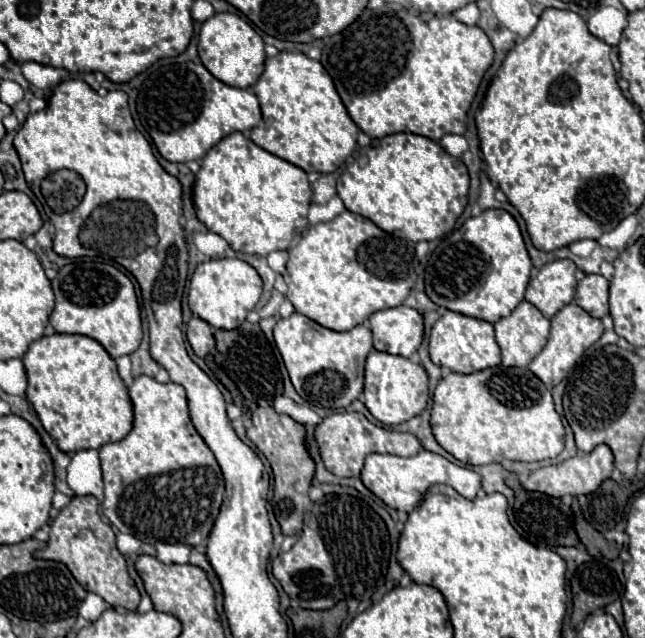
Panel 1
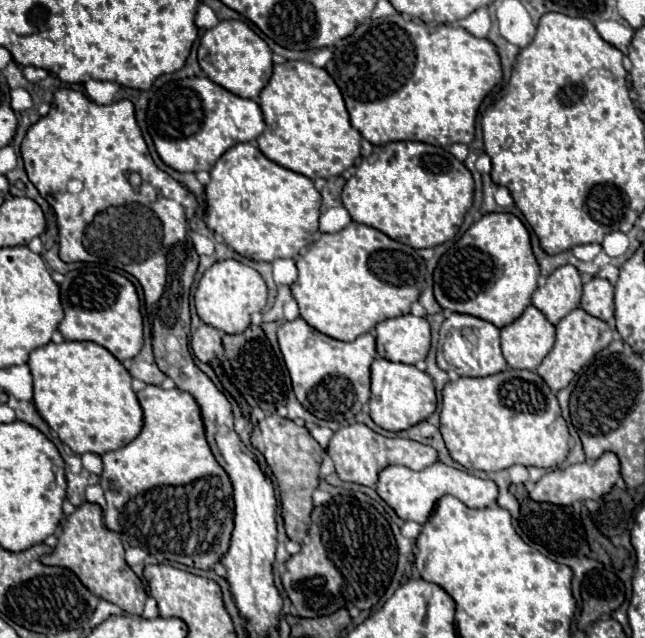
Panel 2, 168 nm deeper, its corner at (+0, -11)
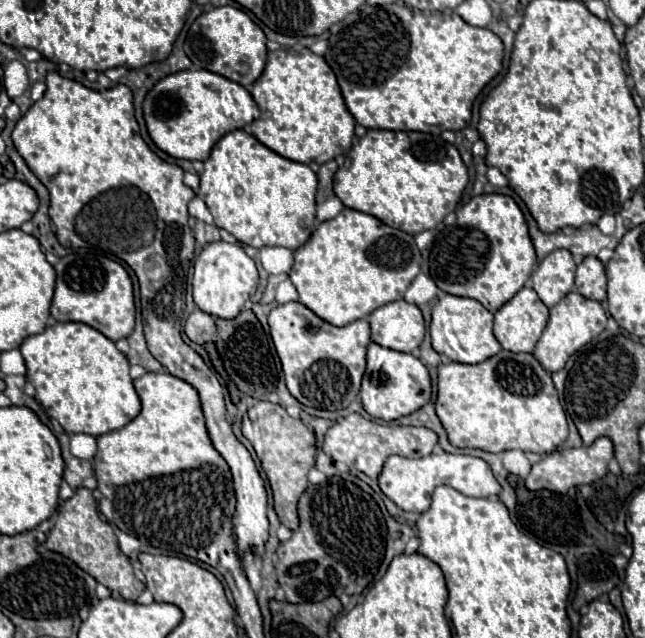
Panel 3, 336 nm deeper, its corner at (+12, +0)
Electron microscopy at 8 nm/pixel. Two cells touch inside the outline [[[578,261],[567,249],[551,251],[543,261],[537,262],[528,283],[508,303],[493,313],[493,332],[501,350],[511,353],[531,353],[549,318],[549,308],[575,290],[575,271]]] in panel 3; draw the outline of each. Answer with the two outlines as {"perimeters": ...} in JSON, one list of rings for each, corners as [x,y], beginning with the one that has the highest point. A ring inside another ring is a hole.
{"perimeters":[[[[567,249],[551,251],[543,261],[537,262],[528,284],[536,291],[540,301],[548,308],[554,307],[565,295],[575,290],[575,271],[578,261]]],[[[527,283],[508,303],[493,313],[494,337],[500,343],[501,350],[511,353],[531,353],[546,328],[548,318],[549,308],[540,301],[536,291]]]]}

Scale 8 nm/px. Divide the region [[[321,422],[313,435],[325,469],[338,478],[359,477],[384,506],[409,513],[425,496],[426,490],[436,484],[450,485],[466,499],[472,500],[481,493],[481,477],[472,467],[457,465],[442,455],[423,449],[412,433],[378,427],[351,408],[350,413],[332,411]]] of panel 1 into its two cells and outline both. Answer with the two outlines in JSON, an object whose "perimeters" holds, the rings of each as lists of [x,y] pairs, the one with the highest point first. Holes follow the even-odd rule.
{"perimeters":[[[[350,408],[350,413],[346,410],[332,411],[331,414],[323,417],[322,423],[314,429],[314,437],[318,448],[320,448],[320,455],[325,469],[333,473],[338,478],[356,478],[359,477],[361,469],[364,466],[364,459],[371,453],[381,453],[389,455],[398,455],[399,457],[411,457],[417,455],[422,449],[420,441],[412,435],[412,433],[400,433],[400,431],[388,431],[384,427],[378,427],[374,423],[370,423],[362,413],[356,413],[355,410]]],[[[423,448],[417,455],[411,455],[411,457],[371,453],[364,459],[359,479],[364,483],[366,489],[381,500],[384,506],[396,509],[396,511],[406,511],[406,513],[418,505],[430,486],[436,484],[450,485],[466,499],[472,500],[481,493],[481,477],[473,471],[472,467],[457,465],[442,455]]]]}

